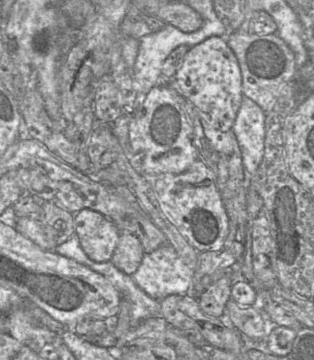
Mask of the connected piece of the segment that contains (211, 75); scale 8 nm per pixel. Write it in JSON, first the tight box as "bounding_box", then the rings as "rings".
{"bounding_box":[173,36,243,131],"rings":[[[212,36],[200,44],[191,47],[173,79],[177,90],[193,104],[199,112],[201,120],[208,121],[212,126],[221,131],[232,130],[243,98],[242,75],[238,60],[229,47],[226,37]]]}

